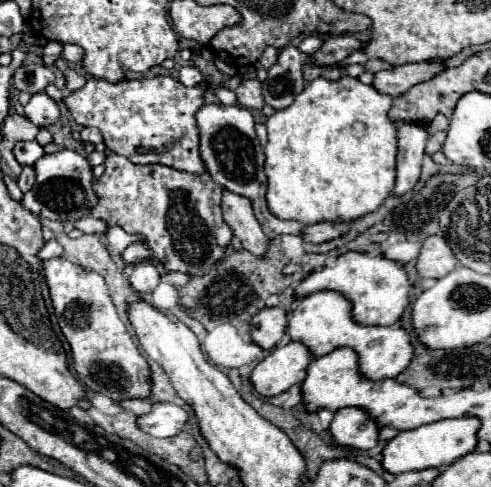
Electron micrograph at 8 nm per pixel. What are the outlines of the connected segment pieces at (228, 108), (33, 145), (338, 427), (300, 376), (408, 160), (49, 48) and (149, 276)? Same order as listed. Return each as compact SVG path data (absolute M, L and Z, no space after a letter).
M206 103L196 113L196 123L200 129L200 157L206 165L206 171L216 183L222 183L224 189L244 195L252 201L254 215L260 221L260 225L266 231L272 231L276 235L292 233L298 235L302 231L302 225L296 221L284 221L270 213L266 205L266 173L264 173L264 149L258 141L258 135L254 131L254 117L246 107L240 105L222 105L222 103Z
M20 141L14 147L14 155L20 165L34 165L44 155L44 147L38 141Z
M342 407L336 411L330 433L332 437L346 447L354 449L372 449L378 443L378 423L360 407Z
M290 341L284 347L272 349L270 355L256 365L250 381L262 397L278 395L306 379L306 371L312 359L314 357L304 343Z
M398 123L398 157L394 195L410 191L420 179L424 147L428 141L426 123Z
M48 41L48 45L44 47L44 63L46 65L54 65L54 61L60 57L60 47L62 47L62 43L58 43L58 41Z
M144 261L144 263L138 263L134 267L134 273L130 275L130 279L132 279L132 289L134 291L150 293L160 283L160 273L158 273L158 269L152 263Z

